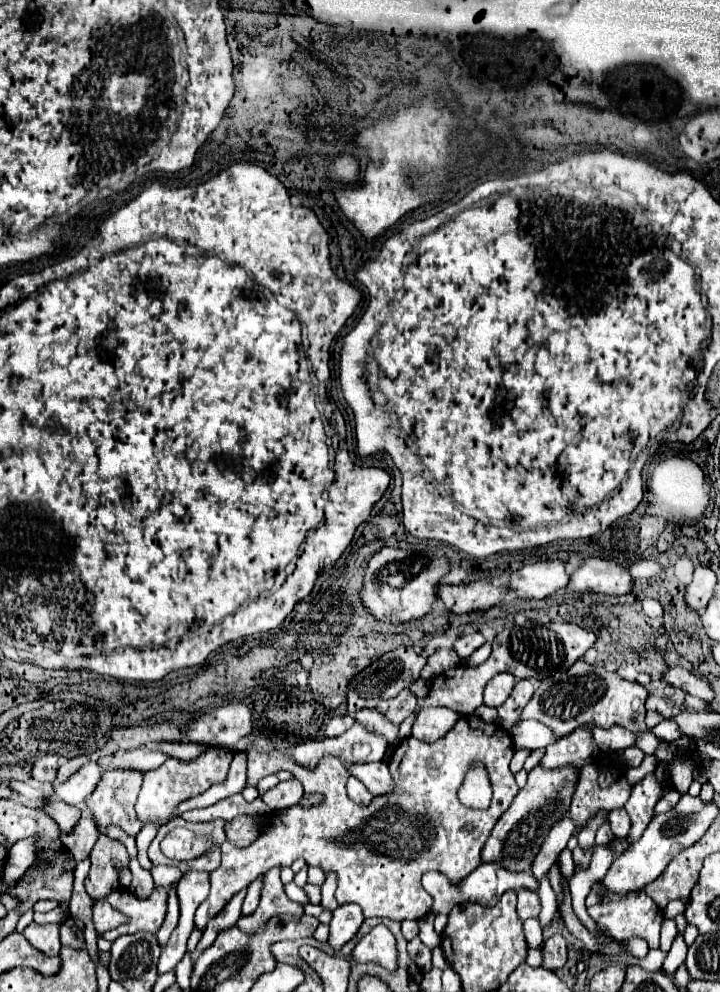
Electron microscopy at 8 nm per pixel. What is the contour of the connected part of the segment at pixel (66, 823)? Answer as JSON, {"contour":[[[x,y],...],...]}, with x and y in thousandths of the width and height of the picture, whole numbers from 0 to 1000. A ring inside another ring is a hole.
{"contour":[[[67,805],[67,807],[61,809],[58,818],[61,818],[64,822],[69,822],[69,824],[81,830],[81,834],[83,834],[86,838],[92,838],[92,840],[94,840],[94,838],[106,832],[106,828],[111,826],[111,816],[106,816],[103,811],[92,811],[92,809],[81,807],[81,805]]]}

